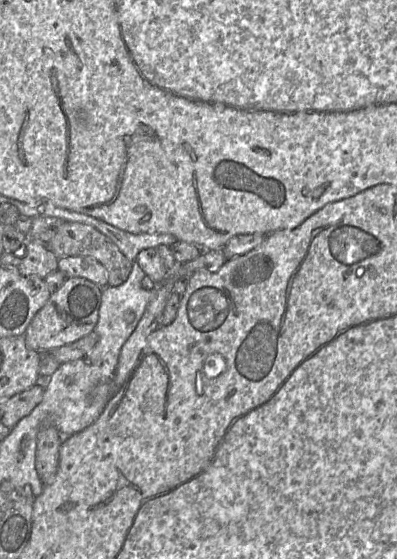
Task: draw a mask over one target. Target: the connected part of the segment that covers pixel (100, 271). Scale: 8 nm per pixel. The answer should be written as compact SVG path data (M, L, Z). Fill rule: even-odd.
M72 256L58 259L58 271L66 278L85 278L97 286L108 286L108 274L105 267L91 256Z

